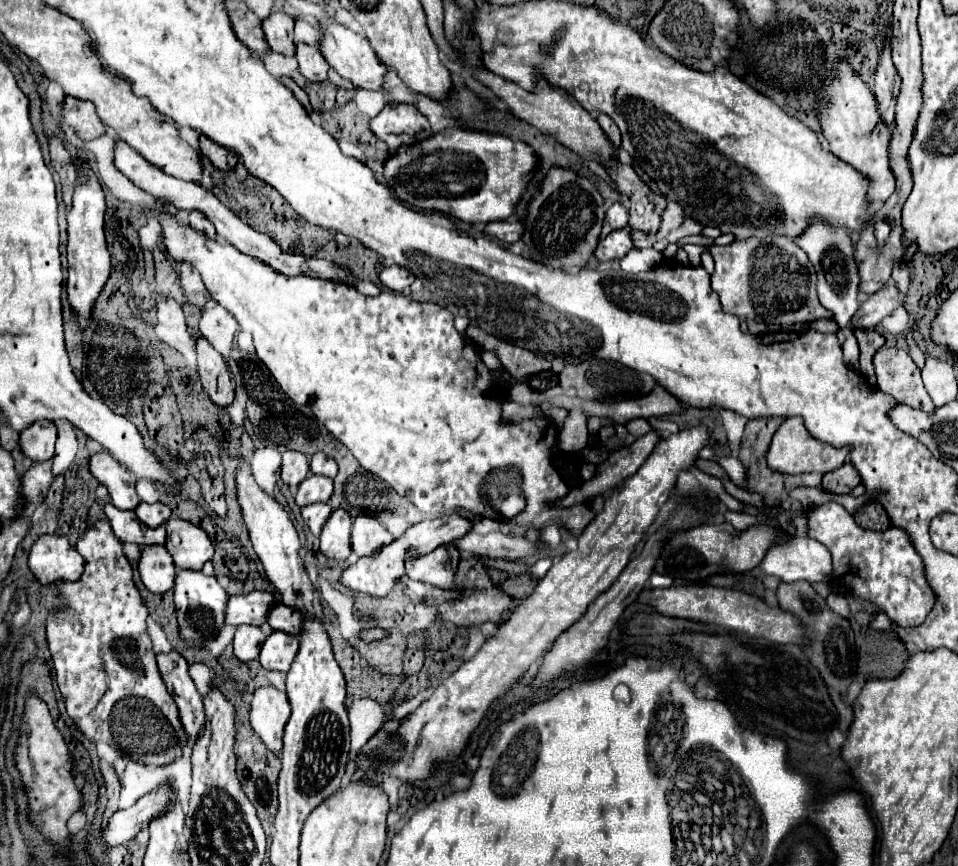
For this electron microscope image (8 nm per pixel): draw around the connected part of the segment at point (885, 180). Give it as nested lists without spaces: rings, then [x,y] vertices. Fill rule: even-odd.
[[[846,62],[838,66],[838,78],[824,80],[824,96],[820,98],[820,122],[822,136],[830,146],[830,152],[844,160],[846,164],[860,170],[868,176],[868,202],[884,202],[894,192],[894,174],[888,166],[888,142],[890,130],[880,120],[880,114],[874,104],[874,94],[864,84]]]

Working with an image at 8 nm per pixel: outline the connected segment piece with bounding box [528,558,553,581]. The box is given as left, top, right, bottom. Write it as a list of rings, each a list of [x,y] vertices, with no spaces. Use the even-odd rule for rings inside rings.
[[[545,558],[537,561],[534,565],[528,568],[528,572],[533,576],[537,581],[542,579],[546,572],[551,568],[553,561],[551,558]]]

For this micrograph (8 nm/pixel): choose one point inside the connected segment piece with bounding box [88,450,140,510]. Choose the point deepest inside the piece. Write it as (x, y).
(120, 483)

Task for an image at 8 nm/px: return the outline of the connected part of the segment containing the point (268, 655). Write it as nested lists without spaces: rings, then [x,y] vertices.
[[[272,632],[260,650],[260,664],[266,670],[288,672],[298,652],[298,638],[286,632]]]

